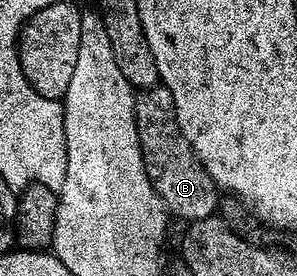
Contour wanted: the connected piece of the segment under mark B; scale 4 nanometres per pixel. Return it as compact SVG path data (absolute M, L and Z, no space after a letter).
M158 84L149 90L140 91L135 98L135 116L137 117L137 135L141 145L145 171L155 188L155 192L163 200L166 210L174 219L182 218L182 223L185 224L214 217L219 210L219 187L213 181L213 177L205 171L201 161L195 156L187 136L183 136L175 116L175 100L169 89Z

